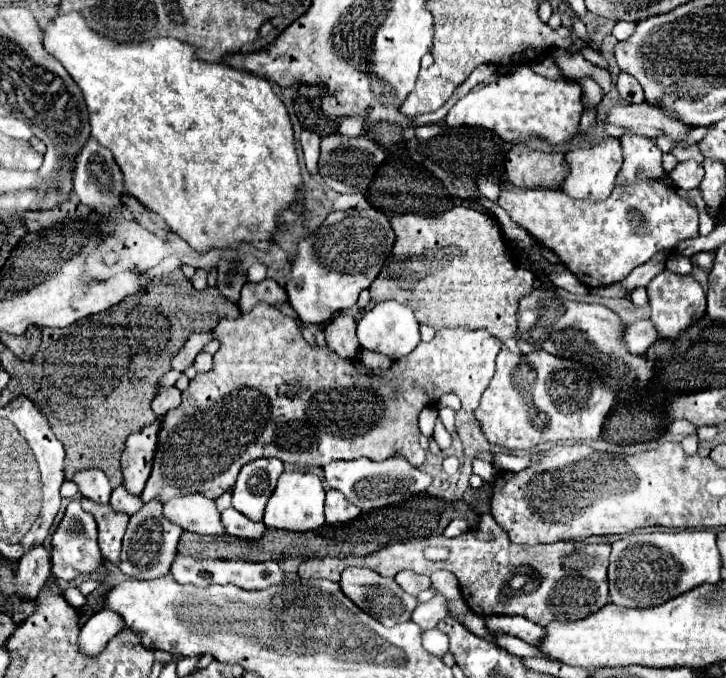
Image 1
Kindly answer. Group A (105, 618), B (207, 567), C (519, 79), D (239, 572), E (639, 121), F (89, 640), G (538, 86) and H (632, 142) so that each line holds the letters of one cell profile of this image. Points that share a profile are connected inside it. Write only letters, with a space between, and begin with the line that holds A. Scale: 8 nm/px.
A F
B D
C G
E
H

